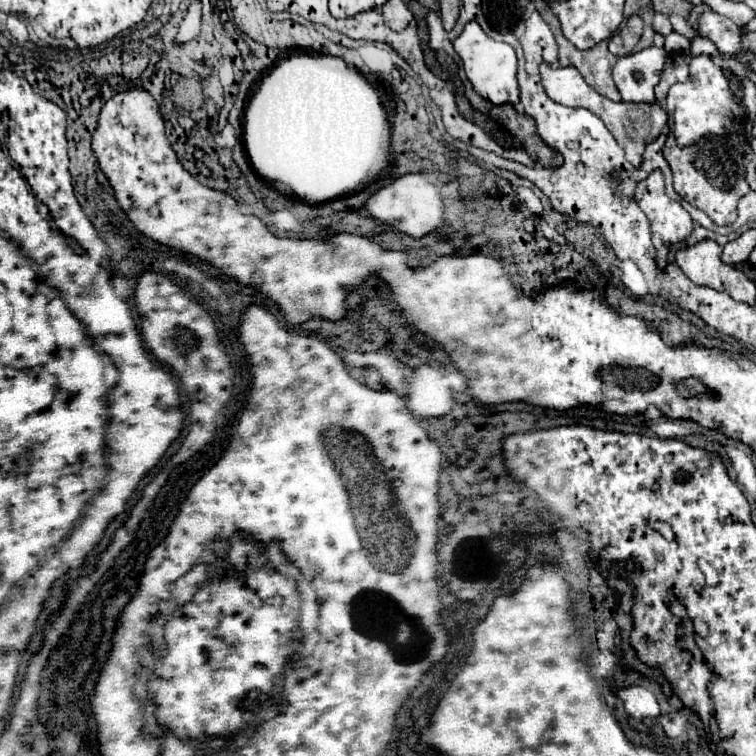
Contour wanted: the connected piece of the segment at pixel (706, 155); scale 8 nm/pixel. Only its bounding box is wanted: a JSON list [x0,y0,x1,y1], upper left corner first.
[663,137,749,225]

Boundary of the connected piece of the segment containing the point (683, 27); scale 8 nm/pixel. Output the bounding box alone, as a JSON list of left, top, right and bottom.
[669,15,696,41]

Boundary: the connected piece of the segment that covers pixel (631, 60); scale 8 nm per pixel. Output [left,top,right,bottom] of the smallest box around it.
[613,47,665,103]

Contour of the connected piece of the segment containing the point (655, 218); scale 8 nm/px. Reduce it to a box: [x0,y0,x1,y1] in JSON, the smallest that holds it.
[635,169,693,267]

